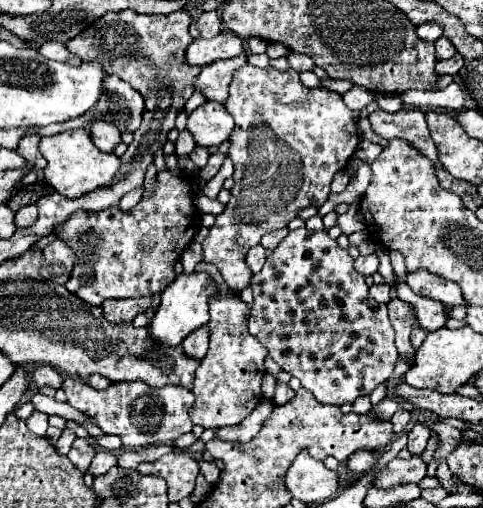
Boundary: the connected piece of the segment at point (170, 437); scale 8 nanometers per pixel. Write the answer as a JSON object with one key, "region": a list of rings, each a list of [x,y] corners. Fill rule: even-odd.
{"region":[[[65,378],[63,392],[67,394],[67,402],[75,410],[93,418],[95,426],[99,426],[103,434],[119,436],[123,440],[123,446],[127,446],[127,448],[145,448],[151,444],[173,444],[179,436],[191,432],[191,428],[193,428],[193,422],[189,418],[189,410],[195,402],[195,396],[193,396],[193,392],[189,392],[187,388],[181,388],[181,386],[163,386],[159,390],[153,390],[145,382],[135,380],[135,382],[113,382],[107,390],[95,390],[87,382]]]}

